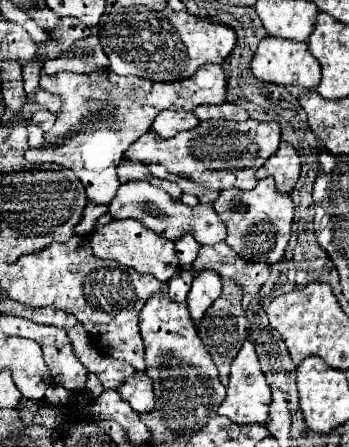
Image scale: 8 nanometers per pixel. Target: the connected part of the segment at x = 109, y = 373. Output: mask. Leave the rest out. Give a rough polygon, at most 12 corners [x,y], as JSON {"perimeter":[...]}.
{"perimeter":[[81,326],[67,330],[77,358],[107,390],[135,374],[133,366],[93,352]]}

